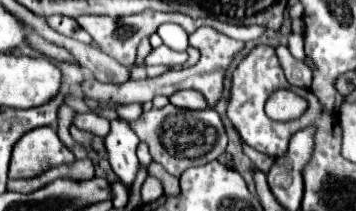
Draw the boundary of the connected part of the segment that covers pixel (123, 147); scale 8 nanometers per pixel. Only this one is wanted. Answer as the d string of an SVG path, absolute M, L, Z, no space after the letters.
M114 118L110 122L110 132L104 138L110 166L118 174L118 178L130 186L136 178L138 172L138 158L136 158L136 146L138 146L138 136L130 128L130 124L122 118Z

